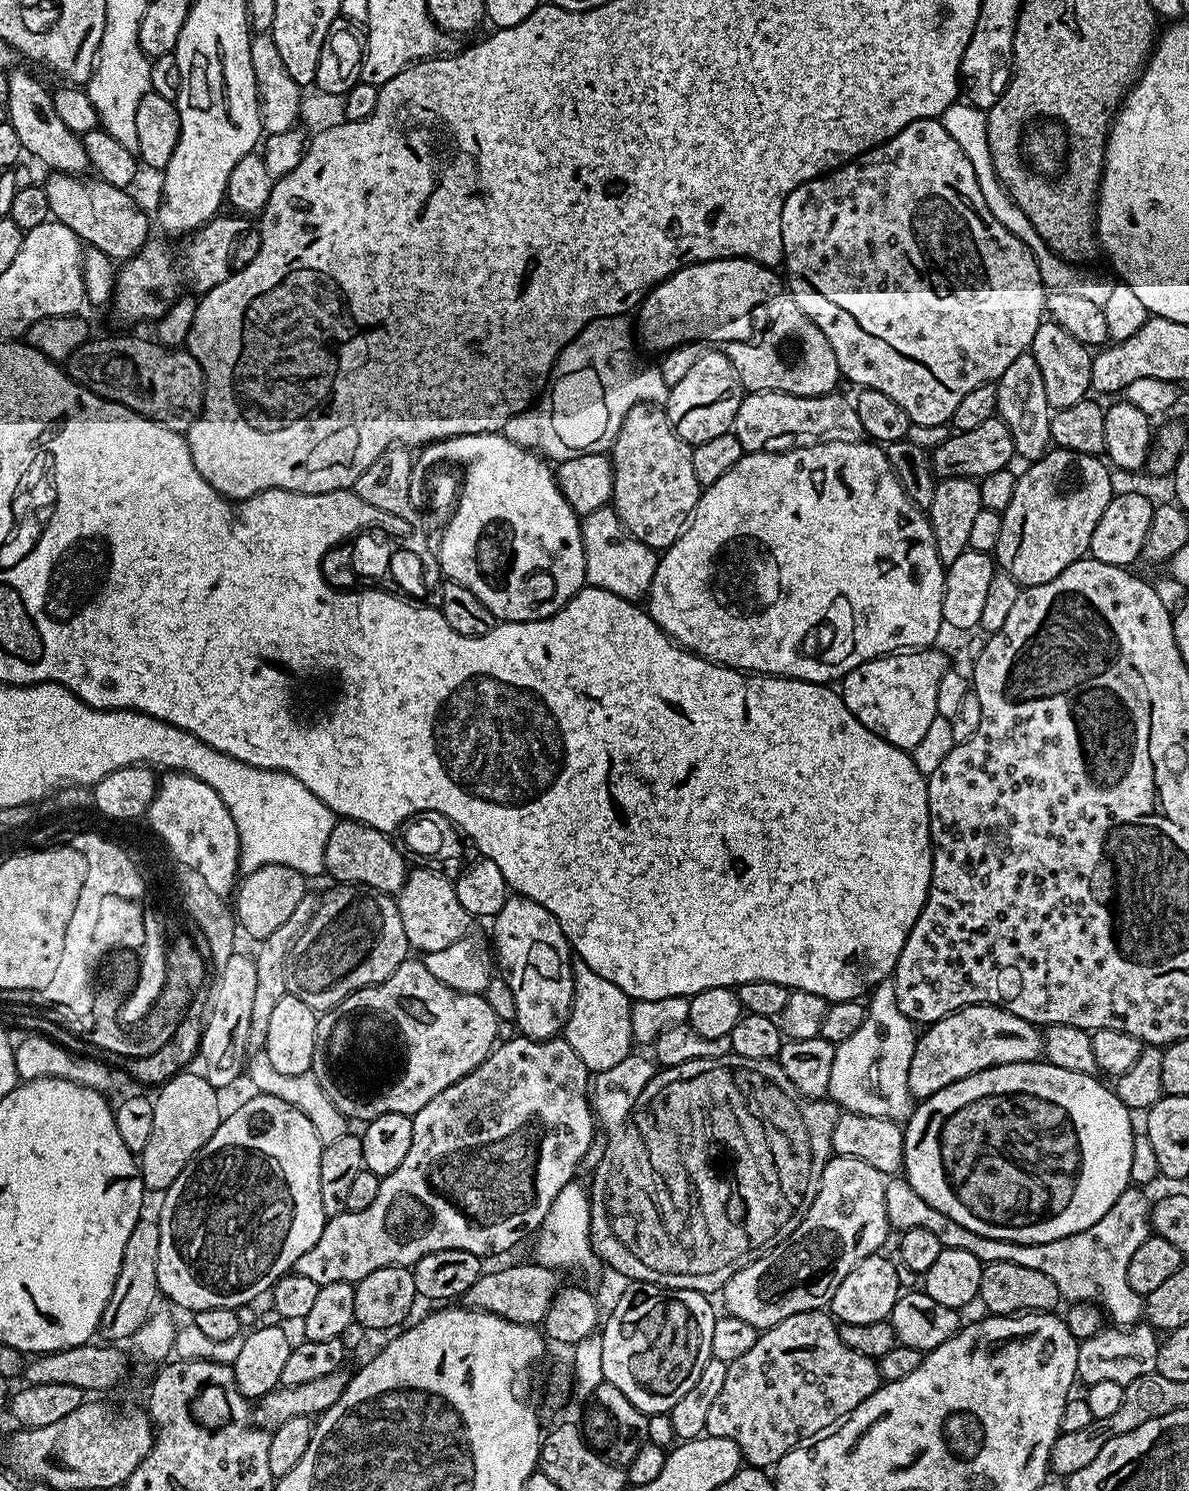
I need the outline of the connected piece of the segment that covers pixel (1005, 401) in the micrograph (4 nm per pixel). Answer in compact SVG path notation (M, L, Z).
M1026 351L1014 362L1006 374L995 381L996 385L996 415L1010 430L1014 438L1016 456L1024 462L1039 460L1045 452L1049 451L1052 444L1050 422L1052 421L1053 408L1046 402L1046 385L1042 382L1042 370L1038 370L1038 362L1032 357L1031 351Z

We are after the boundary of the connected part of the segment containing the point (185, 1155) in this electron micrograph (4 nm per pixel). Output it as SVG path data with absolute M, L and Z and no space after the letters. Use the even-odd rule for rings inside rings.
M185 1070L177 1072L174 1078L170 1078L164 1084L159 1085L157 1096L154 1096L152 1105L154 1106L154 1127L150 1130L150 1139L146 1146L138 1153L138 1163L140 1166L140 1177L144 1180L145 1189L149 1193L163 1193L186 1170L186 1166L195 1158L196 1152L210 1142L214 1130L218 1130L222 1119L220 1112L221 1093L210 1081L199 1071Z

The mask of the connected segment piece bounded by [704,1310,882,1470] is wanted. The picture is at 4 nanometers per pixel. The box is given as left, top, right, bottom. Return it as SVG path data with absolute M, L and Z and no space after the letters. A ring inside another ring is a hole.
M827 1311L790 1314L773 1328L763 1329L754 1346L728 1365L726 1382L722 1382L722 1390L714 1398L714 1406L710 1406L704 1431L710 1436L730 1438L738 1446L745 1465L768 1470L790 1450L833 1431L870 1394L877 1392L881 1383L879 1363L866 1354L858 1354L858 1350L850 1350L842 1342L837 1321Z

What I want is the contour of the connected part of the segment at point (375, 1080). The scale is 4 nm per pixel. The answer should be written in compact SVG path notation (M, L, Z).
M409 958L400 963L398 970L394 970L394 974L390 974L390 978L386 978L380 984L350 994L343 1002L327 1009L317 1019L312 1072L321 1082L340 1079L340 1084L331 1084L328 1081L324 1084L324 1089L330 1098L330 1102L334 1102L334 1106L338 1106L340 1113L349 1121L361 1120L361 1122L367 1122L391 1112L403 1116L412 1116L418 1110L422 1110L422 1106L426 1106L426 1102L430 1102L430 1098L434 1098L434 1094L442 1094L442 1090L446 1090L446 1086L458 1082L466 1074L473 1072L492 1053L492 1049L498 1043L496 1027L498 1027L498 1021L494 1010L490 1010L490 1002L486 1002L483 995L454 990L450 986L438 982L438 978L434 978L434 974L430 974L430 970L426 970L423 959Z

